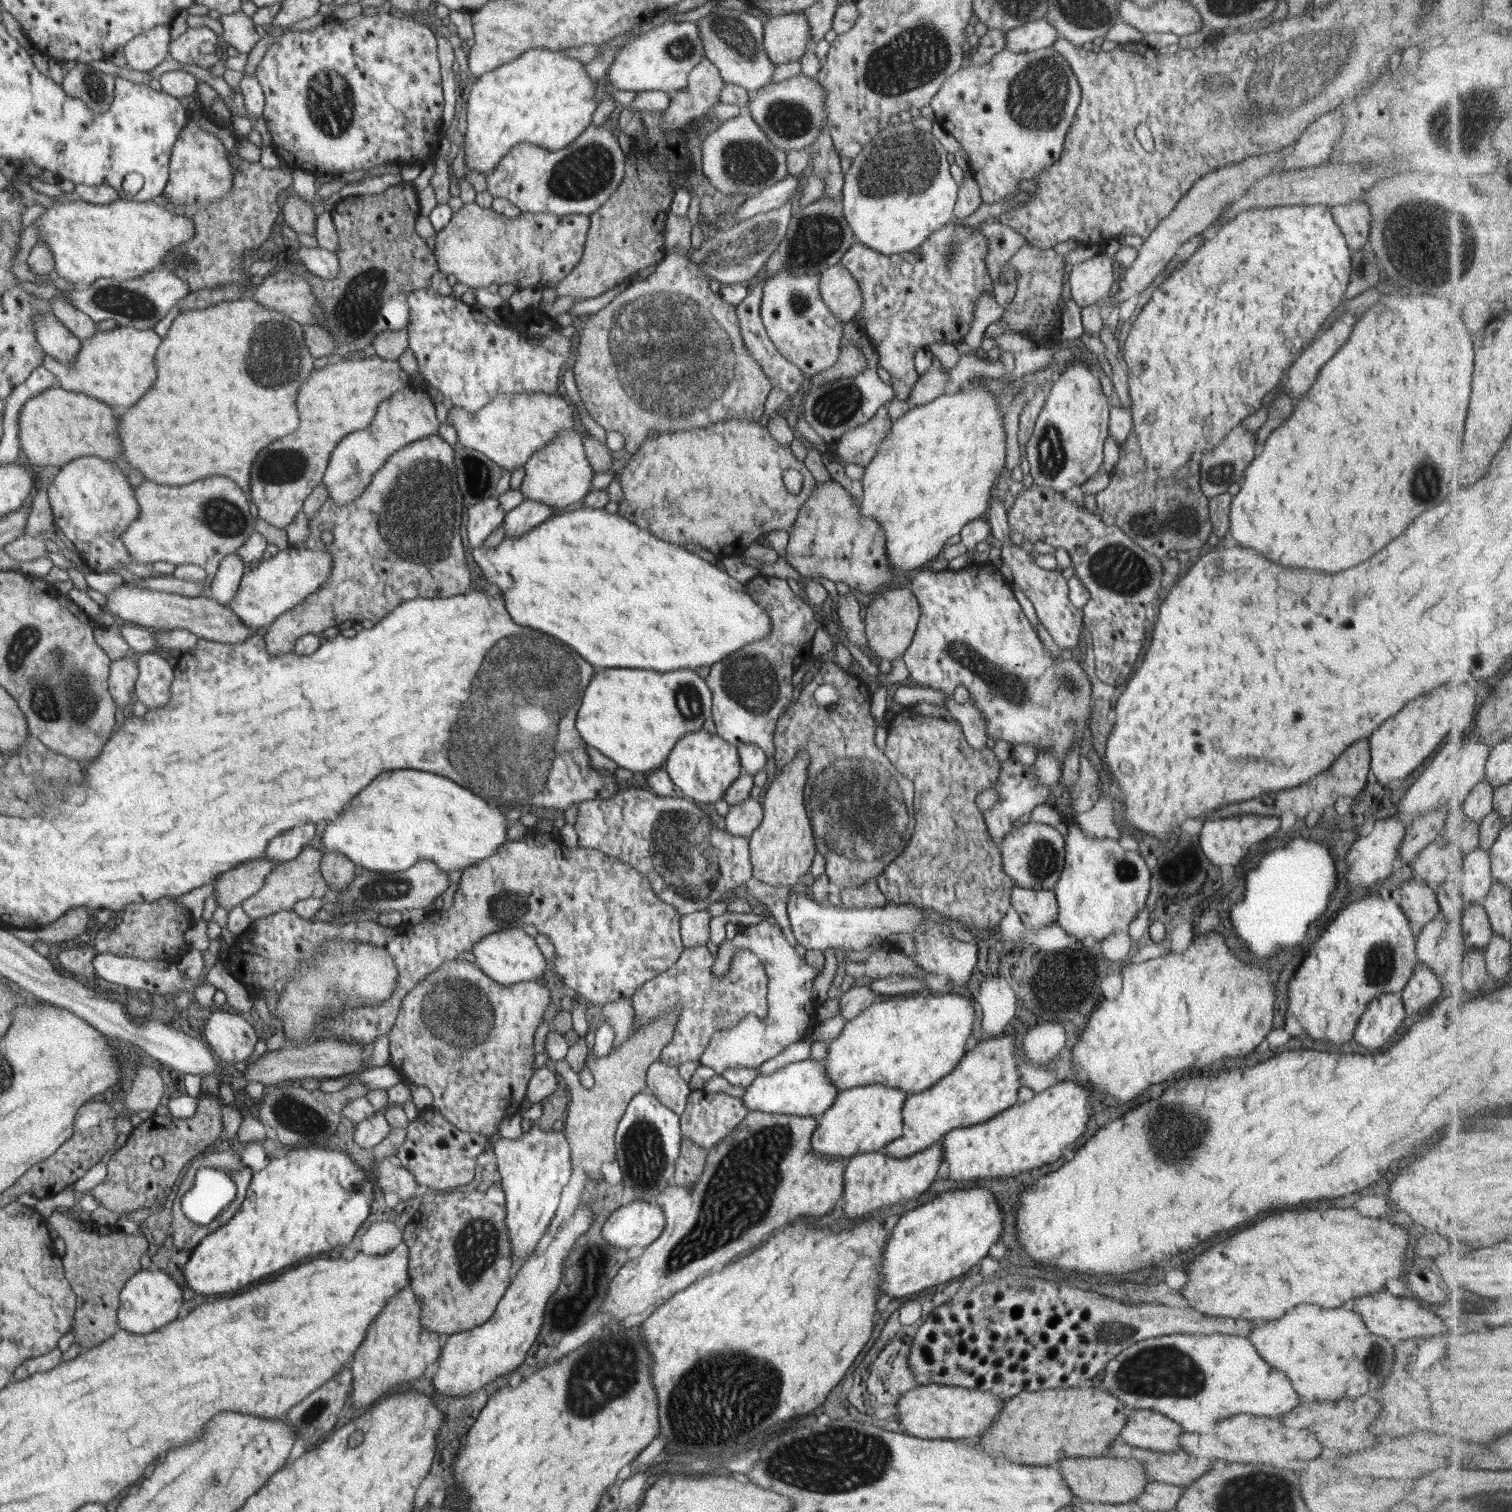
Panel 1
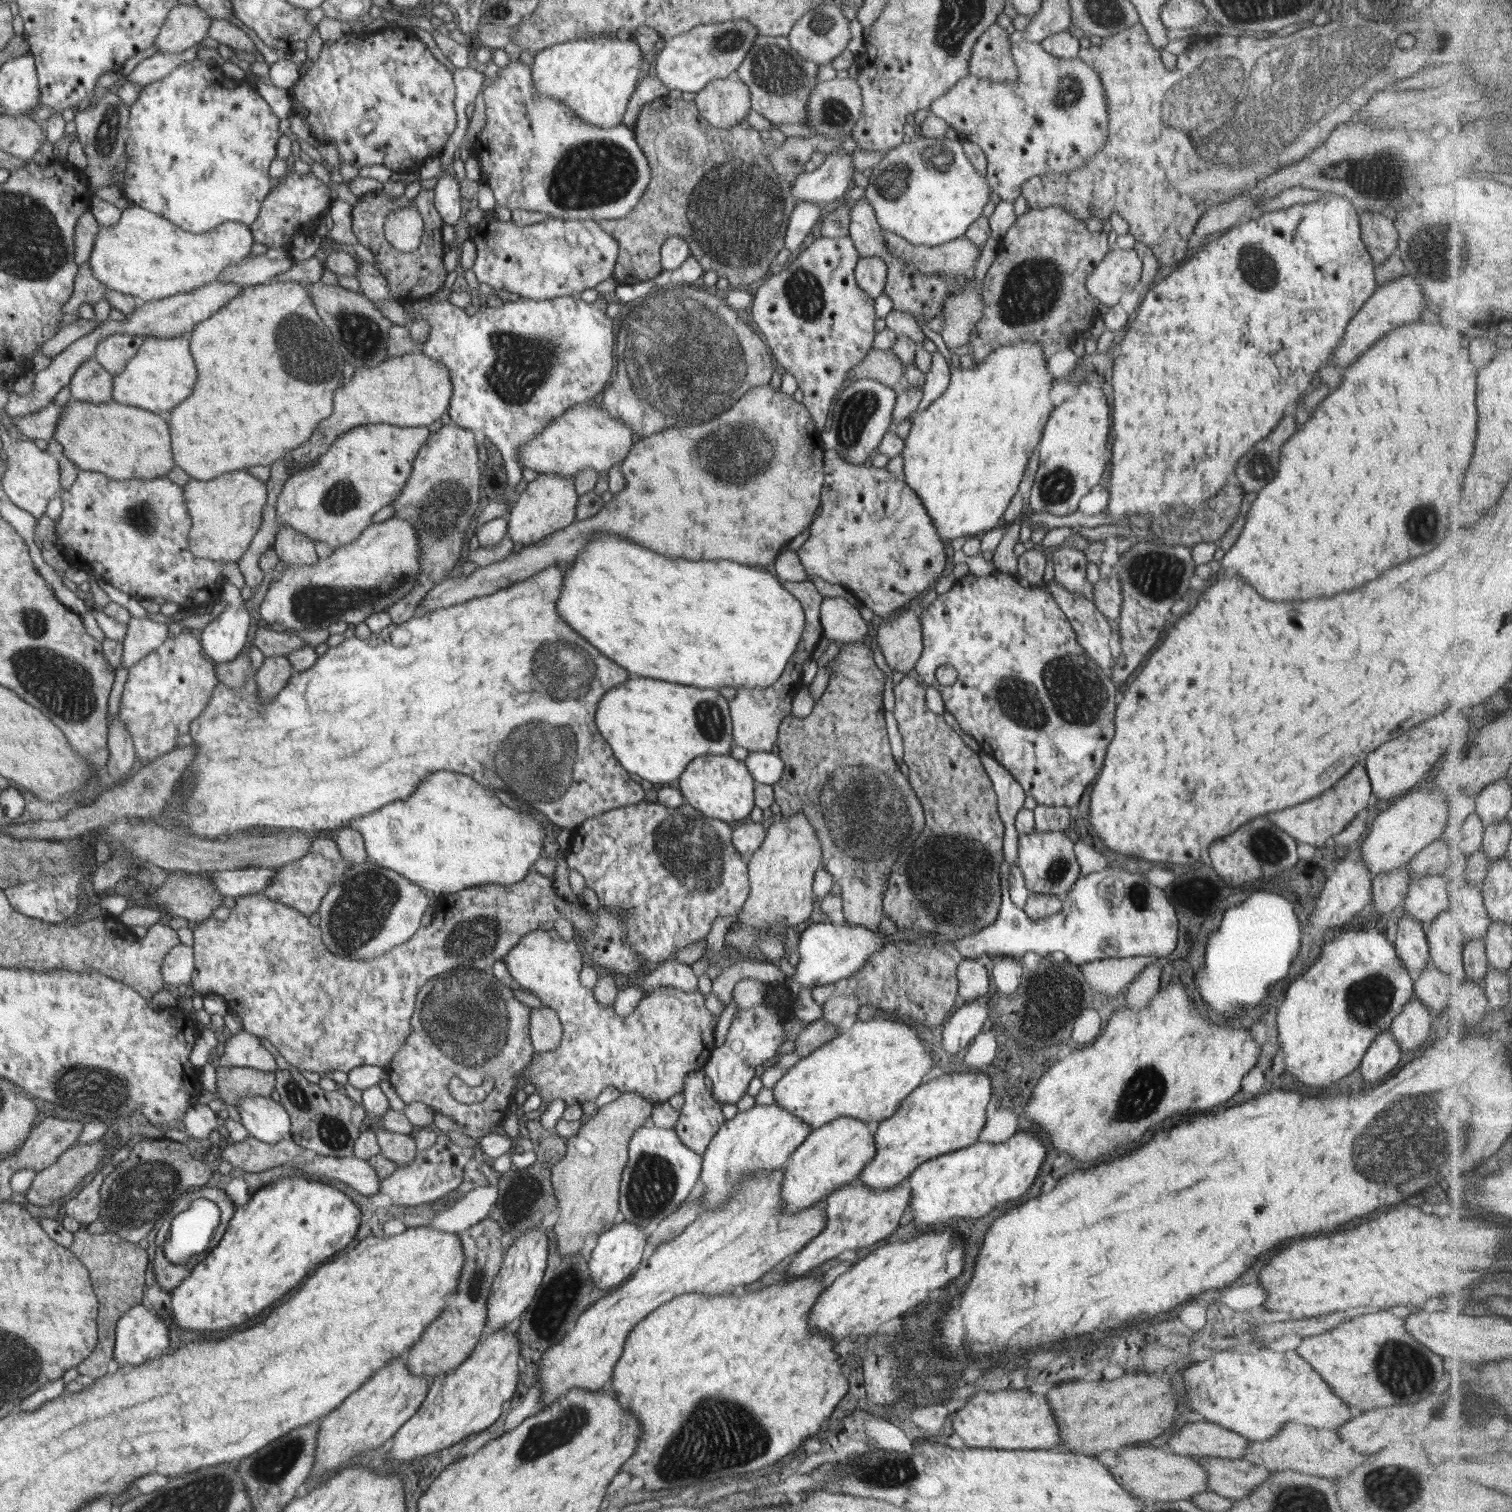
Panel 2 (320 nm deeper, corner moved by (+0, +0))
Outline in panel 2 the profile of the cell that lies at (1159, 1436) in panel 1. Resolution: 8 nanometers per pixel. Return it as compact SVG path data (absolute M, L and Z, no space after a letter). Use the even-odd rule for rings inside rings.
M1196 1421L1183 1425L1170 1437L1168 1446L1178 1455L1195 1458L1217 1456L1220 1458L1242 1459L1248 1448L1248 1439L1223 1426Z

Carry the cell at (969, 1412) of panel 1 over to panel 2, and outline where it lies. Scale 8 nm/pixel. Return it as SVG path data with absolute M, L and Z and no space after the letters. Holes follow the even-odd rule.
M1027 1388L1016 1390L975 1390L975 1395L964 1407L952 1413L954 1432L962 1438L967 1447L990 1448L1002 1450L1040 1450L1061 1446L1061 1430L1048 1399L1038 1394L1032 1394Z

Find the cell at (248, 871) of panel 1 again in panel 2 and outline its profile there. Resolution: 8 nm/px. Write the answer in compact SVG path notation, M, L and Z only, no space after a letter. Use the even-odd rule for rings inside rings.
M172 872L169 879L147 898L163 907L168 917L185 918L199 924L222 904L222 894L215 889L209 876L204 872Z

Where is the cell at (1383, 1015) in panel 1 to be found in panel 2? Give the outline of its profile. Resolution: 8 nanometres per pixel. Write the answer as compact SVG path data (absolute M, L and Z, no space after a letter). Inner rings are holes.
M1390 1029L1381 1032L1368 1047L1359 1066L1366 1082L1384 1080L1400 1062L1402 1051Z

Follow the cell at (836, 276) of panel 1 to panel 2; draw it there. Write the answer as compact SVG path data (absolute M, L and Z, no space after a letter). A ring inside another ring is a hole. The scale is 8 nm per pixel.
M860 258L854 269L854 278L856 286L865 290L869 297L881 297L886 287L886 264L880 258Z

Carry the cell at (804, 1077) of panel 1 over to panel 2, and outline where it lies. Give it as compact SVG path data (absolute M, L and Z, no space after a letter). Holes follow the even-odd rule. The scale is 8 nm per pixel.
M777 1104L754 1105L748 1111L738 1112L734 1118L722 1123L703 1154L699 1188L703 1191L703 1210L722 1207L741 1184L745 1176L759 1170L782 1169L791 1154L812 1132L803 1120Z

